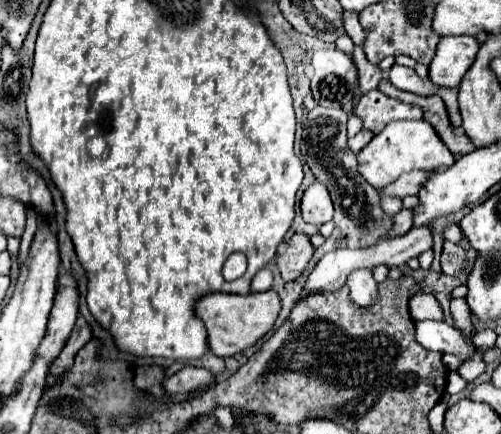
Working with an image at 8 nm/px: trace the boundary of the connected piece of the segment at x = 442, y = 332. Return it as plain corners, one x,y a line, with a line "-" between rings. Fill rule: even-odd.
420,321
416,323
416,341
428,351
452,353
460,359
460,365
466,363
476,353
472,341
460,333
456,327
444,321

